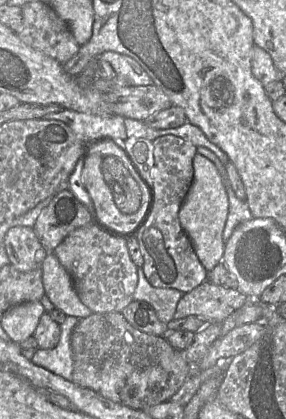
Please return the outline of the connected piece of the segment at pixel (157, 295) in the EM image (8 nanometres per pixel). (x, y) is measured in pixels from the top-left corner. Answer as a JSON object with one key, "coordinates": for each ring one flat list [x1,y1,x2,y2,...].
{"coordinates":[[143,266,138,267,137,270,138,283,133,299,147,302,153,307,163,323,169,323,174,319,177,305,185,293,173,288,153,287,144,274]]}

